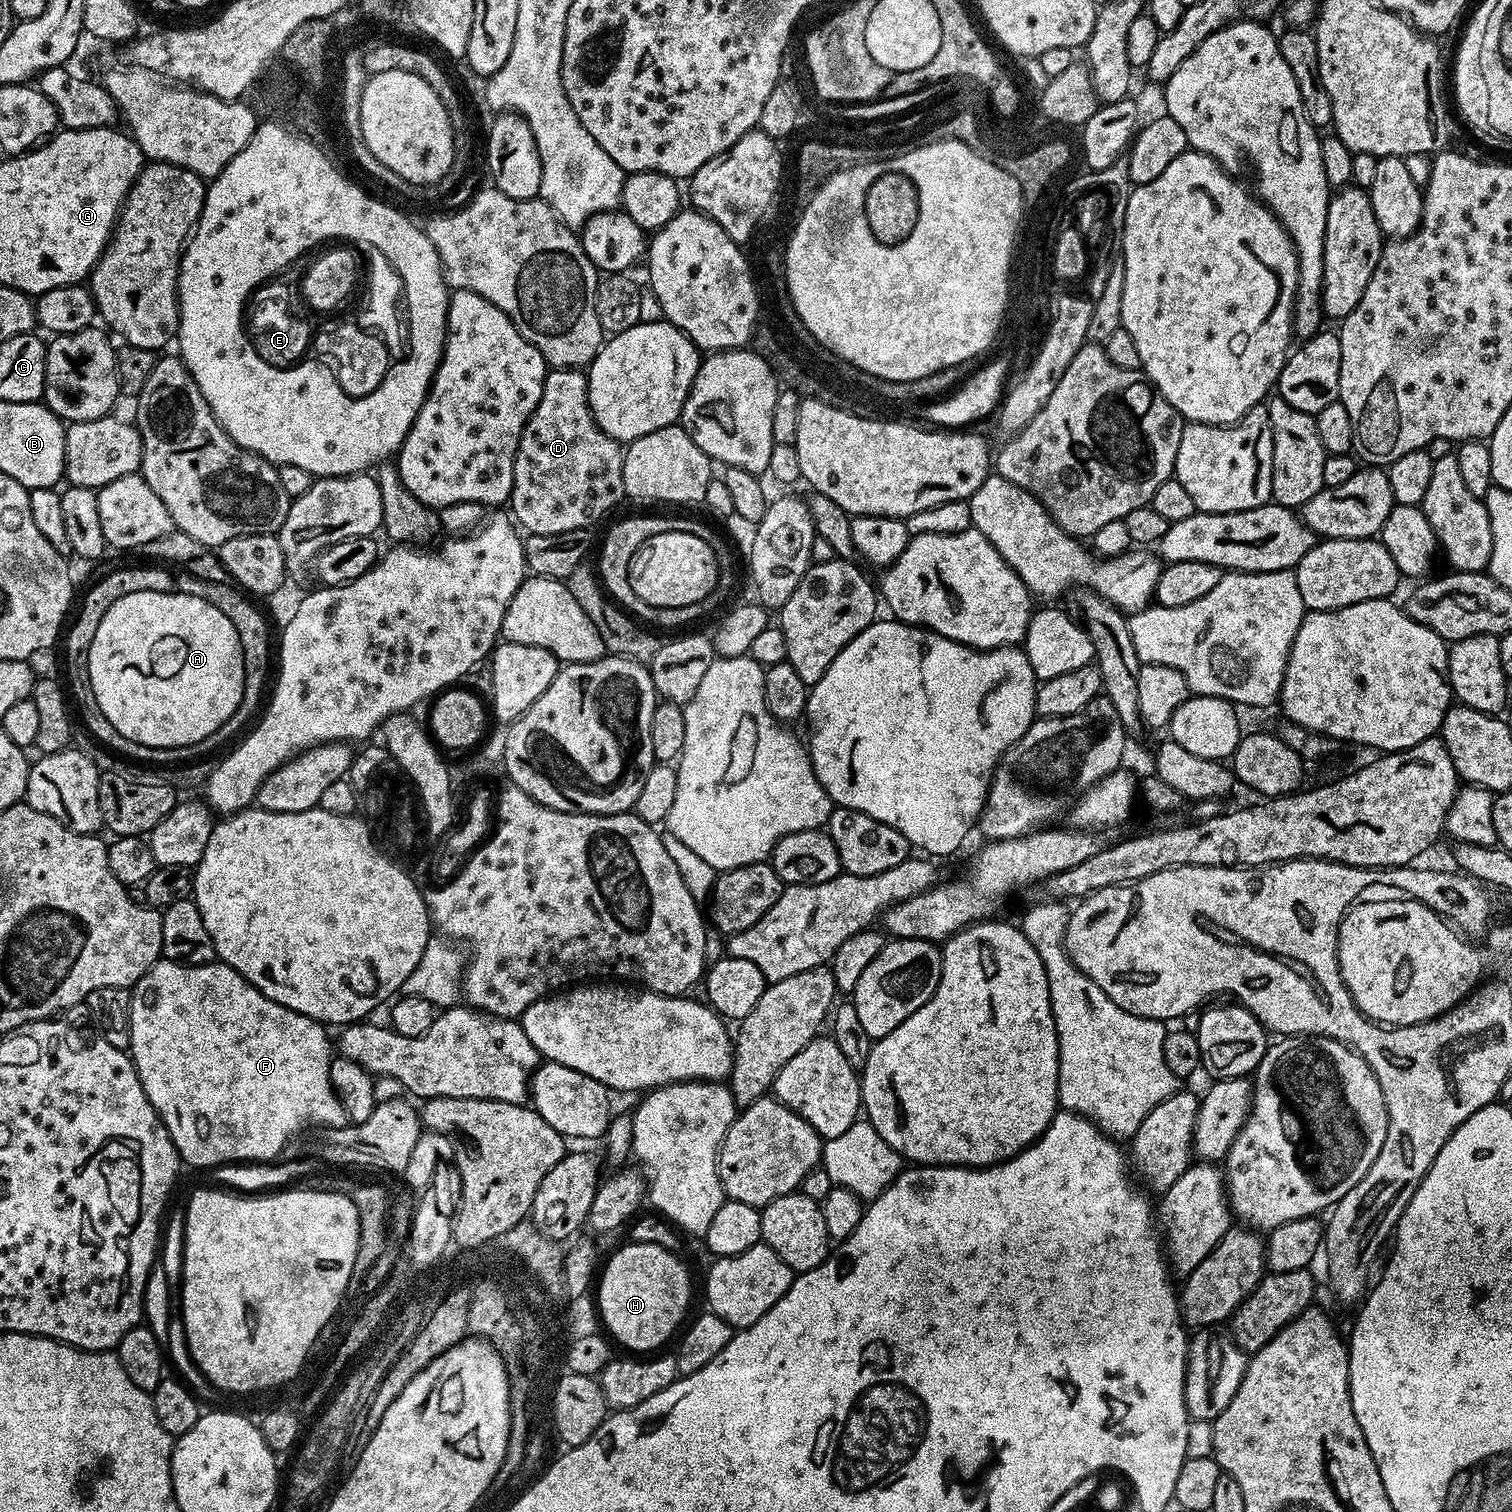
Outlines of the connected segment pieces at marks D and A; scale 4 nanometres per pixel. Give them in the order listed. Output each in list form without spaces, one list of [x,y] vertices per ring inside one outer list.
[[[552,368],[551,371],[545,375],[542,398],[538,402],[534,414],[530,414],[530,418],[522,430],[522,438],[518,442],[518,450],[514,458],[514,486],[512,487],[510,509],[512,508],[513,513],[511,512],[511,515],[514,517],[515,523],[519,525],[525,533],[533,536],[537,536],[538,534],[566,534],[570,530],[578,530],[579,528],[591,529],[593,527],[592,523],[594,523],[595,520],[602,519],[619,500],[623,501],[625,499],[624,483],[622,482],[623,461],[624,448],[622,447],[621,441],[607,436],[598,426],[598,422],[594,422],[592,411],[588,405],[587,375],[579,368]]]
[[[175,590],[173,592],[139,592],[126,594],[126,598],[118,598],[118,602],[114,602],[114,606],[106,610],[102,622],[98,622],[98,630],[94,630],[94,638],[90,642],[90,650],[87,653],[88,684],[94,690],[94,698],[102,714],[106,714],[106,722],[110,722],[110,726],[114,726],[114,730],[118,730],[122,738],[130,738],[130,742],[138,742],[142,746],[185,748],[202,742],[210,738],[214,730],[221,728],[230,719],[234,710],[238,710],[244,697],[244,651],[238,642],[238,630],[234,630],[234,622],[230,622],[230,618],[226,618],[226,614],[218,610],[218,606],[206,602],[200,594],[191,596],[188,592]]]

